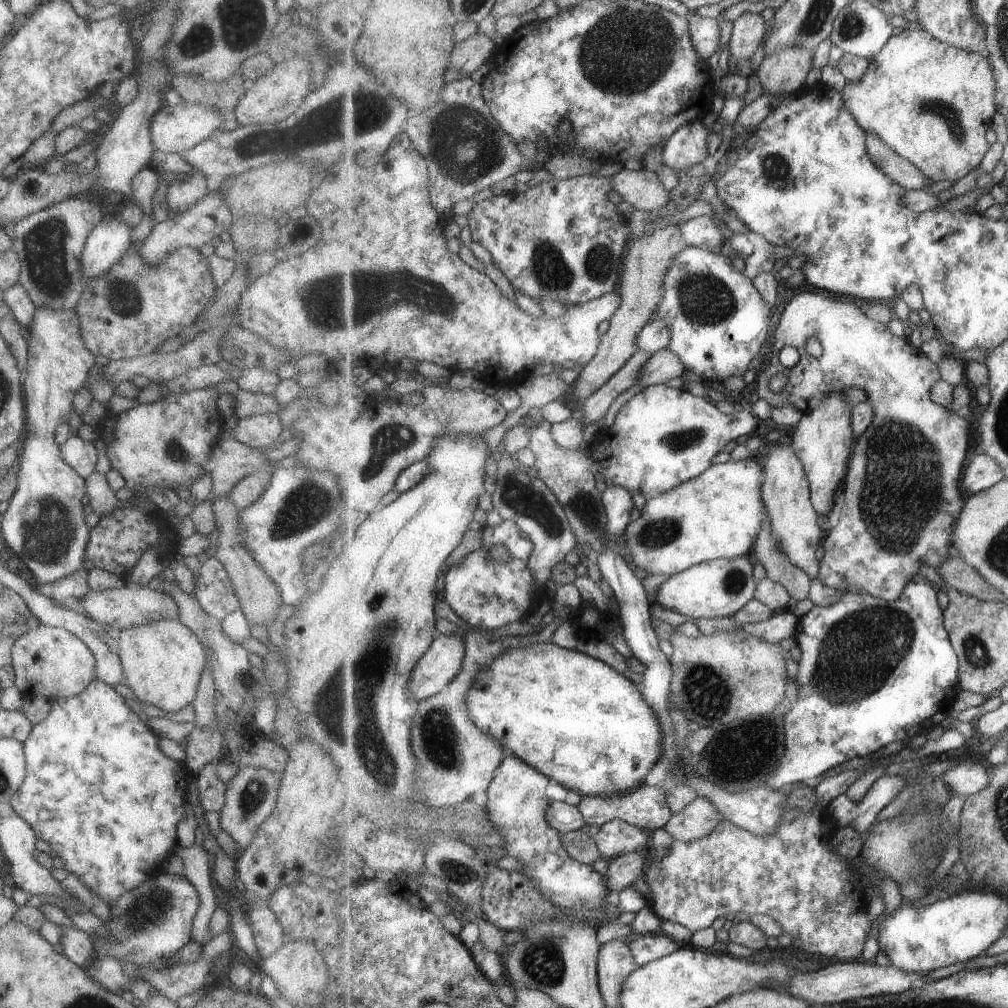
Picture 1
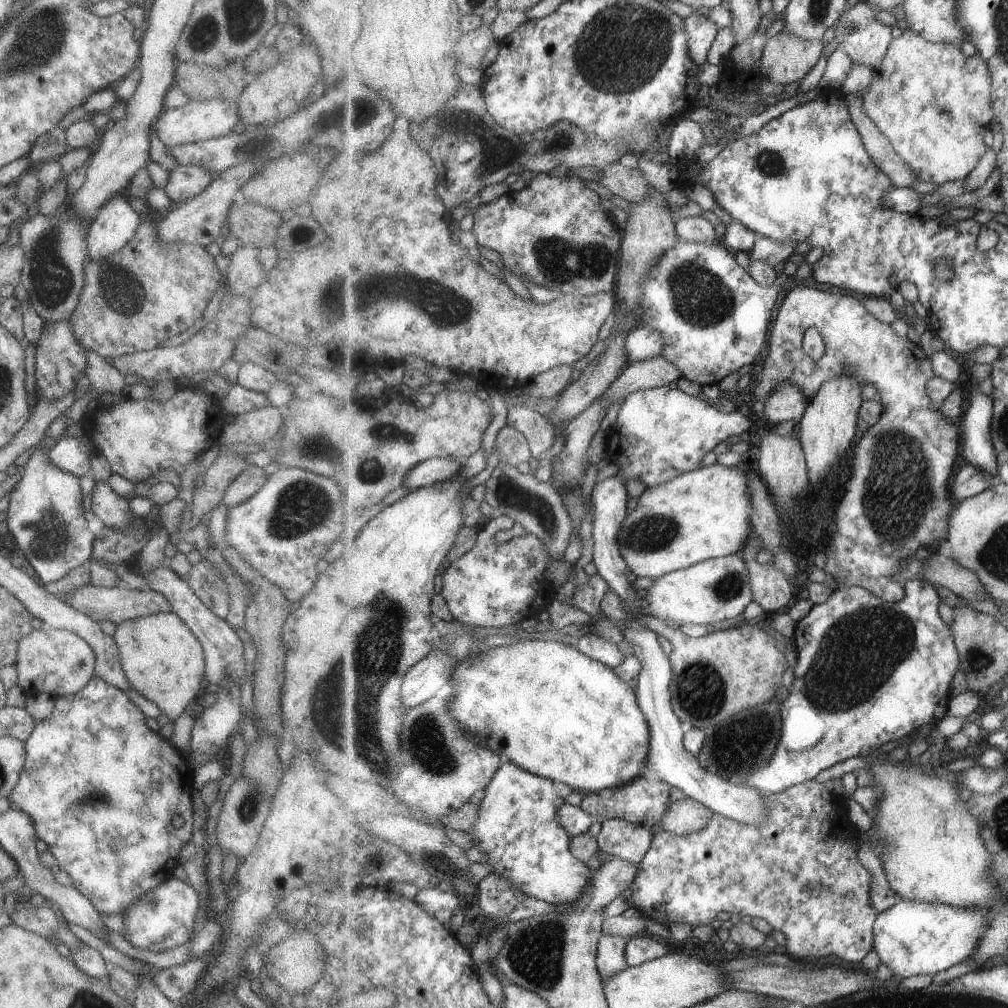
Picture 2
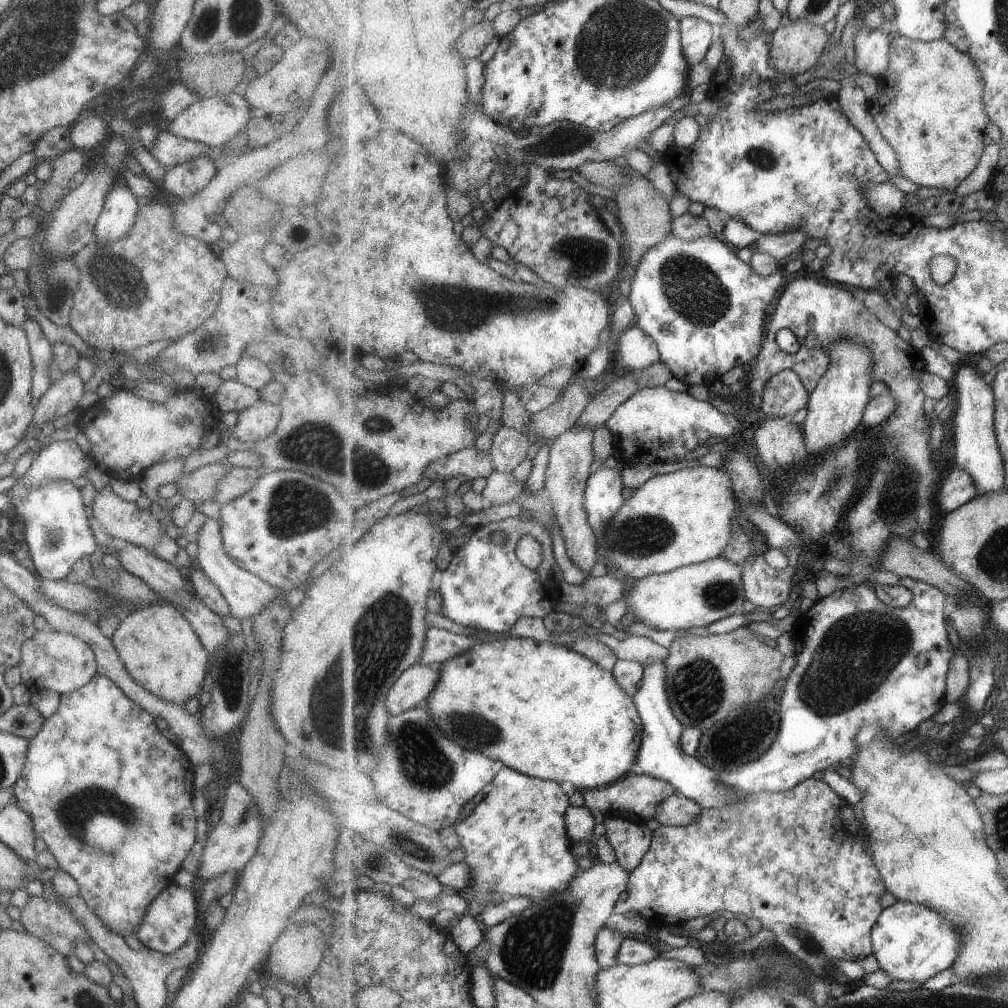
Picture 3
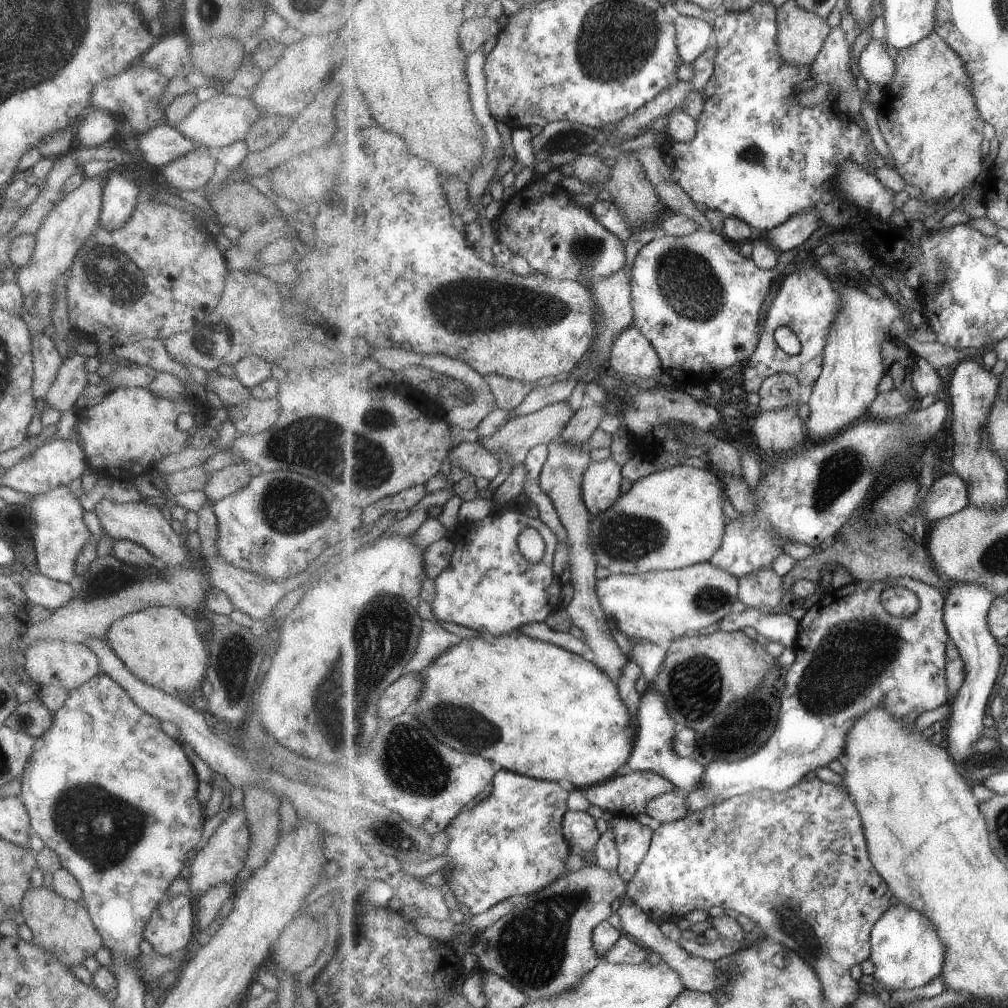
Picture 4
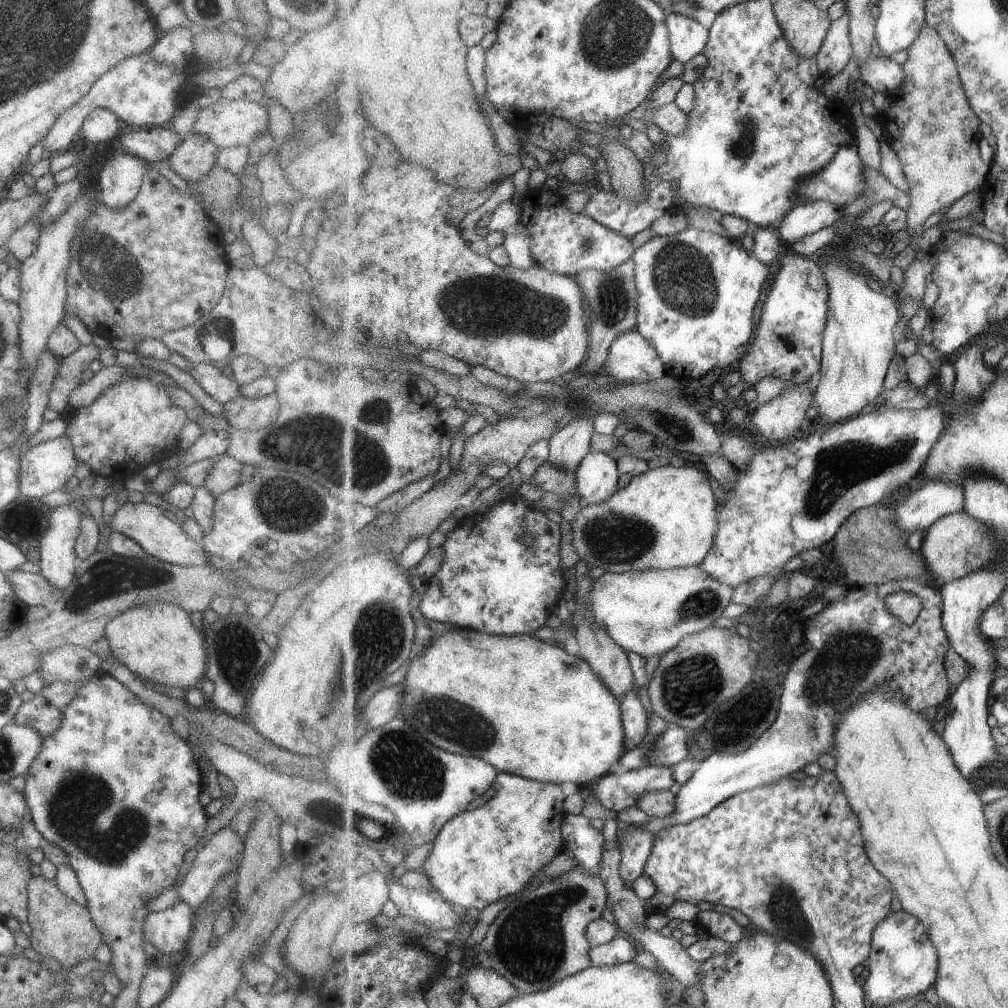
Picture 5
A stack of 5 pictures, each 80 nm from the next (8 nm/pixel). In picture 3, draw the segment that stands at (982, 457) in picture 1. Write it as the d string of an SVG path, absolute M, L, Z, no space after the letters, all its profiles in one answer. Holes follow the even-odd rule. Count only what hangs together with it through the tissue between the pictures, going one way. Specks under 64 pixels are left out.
M956 467L949 472L939 486L936 495L937 512L940 517L949 514L979 496L977 484L967 472Z

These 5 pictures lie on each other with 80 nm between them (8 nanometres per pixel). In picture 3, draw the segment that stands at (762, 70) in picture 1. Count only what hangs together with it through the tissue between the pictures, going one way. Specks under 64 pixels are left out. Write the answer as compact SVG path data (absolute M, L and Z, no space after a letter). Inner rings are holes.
M788 17L788 19L791 21L789 24L779 25L774 32L772 64L781 74L789 74L789 77L793 79L796 75L806 74L813 69L813 66L817 65L817 62L820 62L821 54L824 54L831 34L825 32L824 26L807 22L805 18L793 20L793 18Z

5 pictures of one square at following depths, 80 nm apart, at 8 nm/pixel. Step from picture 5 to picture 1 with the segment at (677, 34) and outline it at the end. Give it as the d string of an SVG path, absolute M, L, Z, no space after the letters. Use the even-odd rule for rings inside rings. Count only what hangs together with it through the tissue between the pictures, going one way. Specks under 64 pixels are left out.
M694 12L688 20L692 31L693 46L696 47L697 54L705 60L711 58L719 48L719 38L721 38L719 22L716 18L705 18Z

